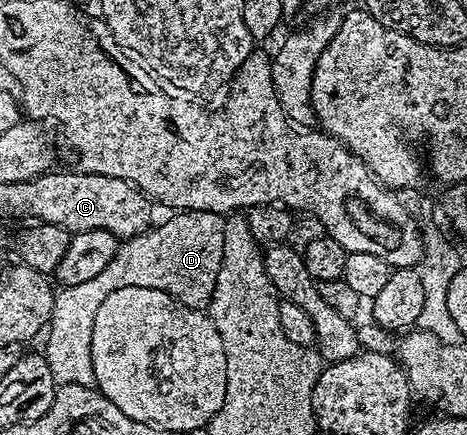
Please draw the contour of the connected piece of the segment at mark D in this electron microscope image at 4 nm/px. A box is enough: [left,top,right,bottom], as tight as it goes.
[43,210,225,388]

